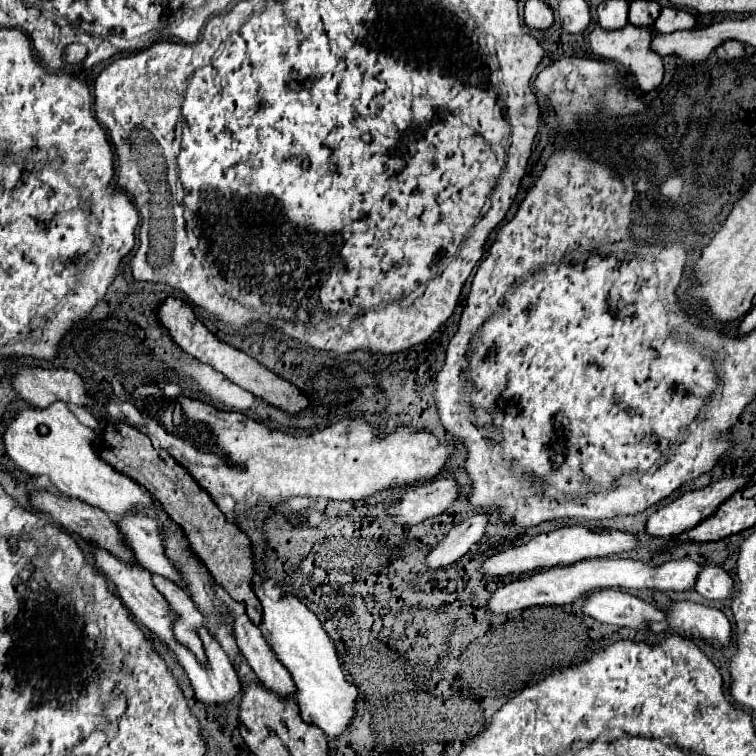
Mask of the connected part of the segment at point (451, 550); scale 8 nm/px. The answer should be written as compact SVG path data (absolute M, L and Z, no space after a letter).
M479 512L469 516L467 520L463 520L459 526L455 526L445 540L431 550L431 554L427 556L427 564L429 568L443 568L451 562L455 562L457 558L461 558L471 544L479 542L481 536L485 534L485 528L489 524L489 512Z

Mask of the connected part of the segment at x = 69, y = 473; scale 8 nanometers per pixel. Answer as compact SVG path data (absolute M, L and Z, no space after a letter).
M55 402L47 408L19 410L3 432L3 444L7 456L25 472L35 476L49 476L51 484L63 494L85 500L91 506L105 510L111 518L129 512L129 508L141 504L143 508L155 508L151 496L129 476L119 474L107 462L103 462L93 450L99 444L95 430L83 426L63 402Z

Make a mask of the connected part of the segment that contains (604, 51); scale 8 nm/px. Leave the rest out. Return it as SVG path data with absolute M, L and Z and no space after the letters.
M627 24L625 28L619 28L619 30L603 30L597 26L589 34L589 46L591 46L591 52L597 54L599 58L623 66L635 78L635 86L641 92L655 90L663 80L663 72L665 72L663 58L657 52L653 52L653 48L651 48L651 30L649 28Z

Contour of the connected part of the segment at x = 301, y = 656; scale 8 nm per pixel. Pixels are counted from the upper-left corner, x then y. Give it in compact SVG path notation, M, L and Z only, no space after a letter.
M257 584L255 594L263 604L261 628L269 634L273 652L291 672L297 686L297 704L301 710L301 718L307 724L317 726L325 736L339 738L357 718L359 692L355 684L347 682L345 678L337 644L325 632L323 622L311 610L307 610L307 606L299 602L299 598L283 596L279 602L271 602L263 594L263 588Z

